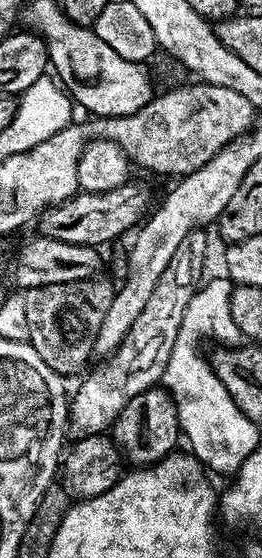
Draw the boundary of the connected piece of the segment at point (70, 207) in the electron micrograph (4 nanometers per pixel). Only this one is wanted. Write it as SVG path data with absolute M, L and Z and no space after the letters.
M129 182L127 184L122 185L121 188L115 188L114 190L110 190L109 192L85 192L83 190L77 191L75 196L72 196L68 200L62 201L61 204L52 204L50 207L45 208L43 212L40 213L38 217L38 223L40 223L40 229L38 229L39 235L49 236L50 238L54 238L58 242L70 242L71 244L77 244L78 246L90 246L91 248L99 249L101 247L100 244L108 244L111 245L113 242L111 240L116 240L119 238L123 232L131 233L133 229L137 227L149 215L150 209L153 207L152 204L152 192L147 188L144 184L135 184L135 182Z

